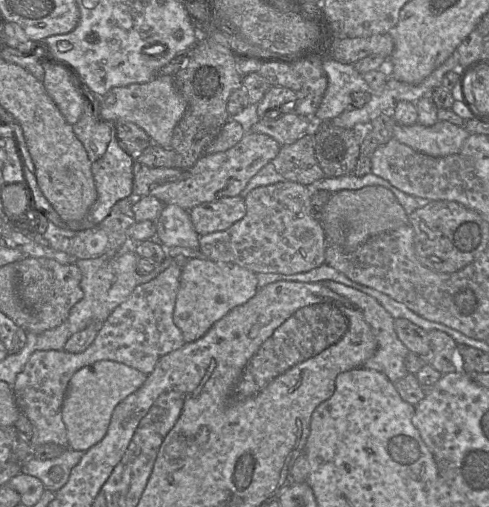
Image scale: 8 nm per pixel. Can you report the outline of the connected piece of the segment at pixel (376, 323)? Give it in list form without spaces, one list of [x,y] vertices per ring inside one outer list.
[[[332,280],[320,281],[320,283],[336,294],[348,299],[353,305],[358,307],[361,310],[366,322],[371,327],[377,341],[377,348],[373,356],[366,360],[362,367],[383,373],[392,383],[405,377],[408,372],[404,361],[406,355],[409,353],[409,350],[401,342],[395,332],[393,325],[394,318],[376,299],[362,291]]]

